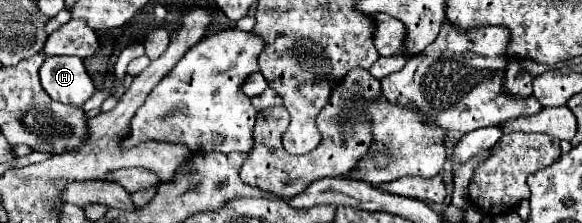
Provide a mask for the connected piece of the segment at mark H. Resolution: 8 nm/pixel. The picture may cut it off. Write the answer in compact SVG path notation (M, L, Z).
M47 57L39 75L47 95L65 105L81 107L95 91L79 57Z

